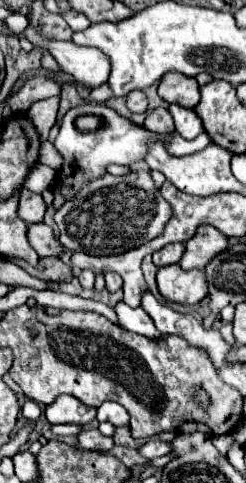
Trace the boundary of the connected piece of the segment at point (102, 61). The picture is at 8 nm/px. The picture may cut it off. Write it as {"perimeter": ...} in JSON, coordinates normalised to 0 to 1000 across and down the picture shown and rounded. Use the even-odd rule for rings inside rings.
{"perimeter":[[[126,52],[93,64],[93,72],[134,93],[191,101],[224,118],[240,139],[280,155],[297,155],[313,172],[378,184],[435,168],[451,147],[451,126],[419,106],[386,97],[321,97],[297,85],[191,81],[183,72],[167,72],[167,64],[150,64]]]}

